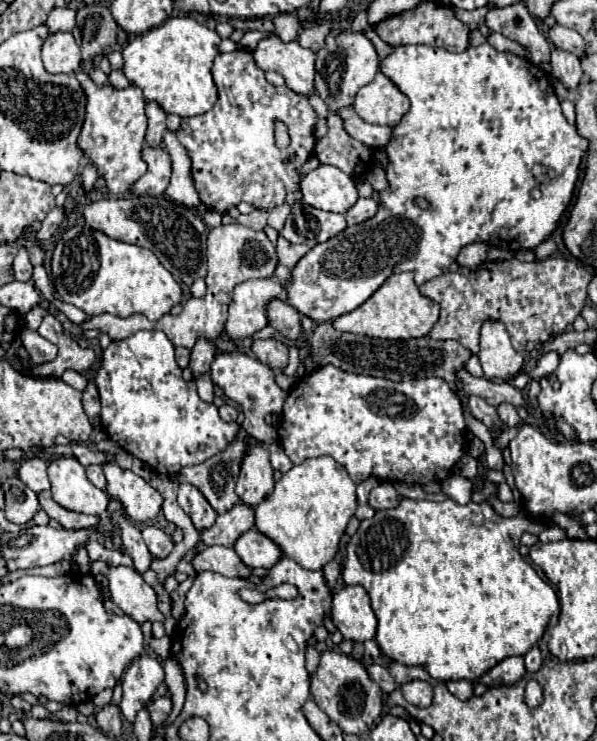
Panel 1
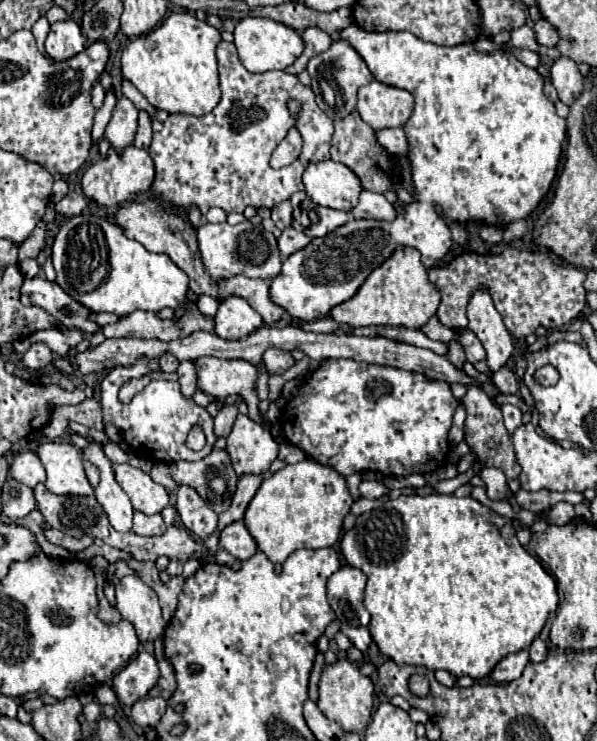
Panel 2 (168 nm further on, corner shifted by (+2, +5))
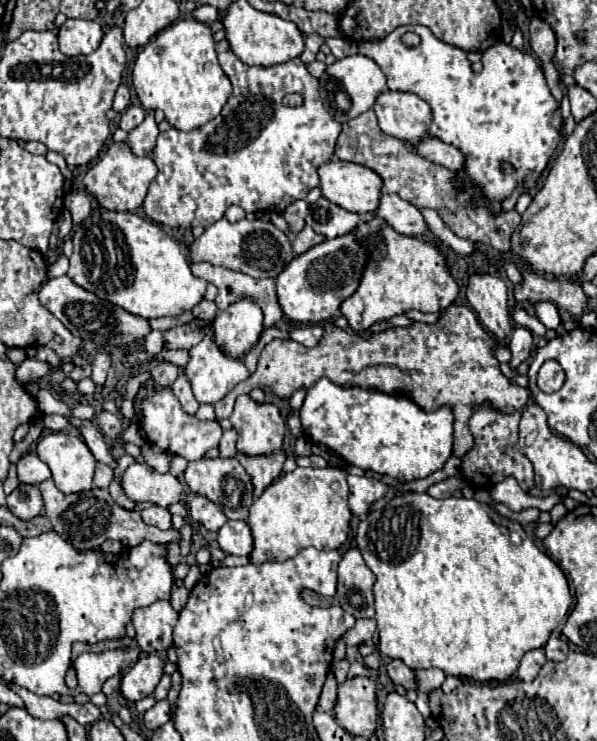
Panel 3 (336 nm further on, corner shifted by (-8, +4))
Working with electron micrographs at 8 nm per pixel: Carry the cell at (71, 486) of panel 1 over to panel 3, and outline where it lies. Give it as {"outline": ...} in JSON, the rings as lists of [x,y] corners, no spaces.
{"outline":[[[50,433],[38,441],[36,453],[50,467],[52,479],[62,493],[92,489],[96,459],[82,437]]]}

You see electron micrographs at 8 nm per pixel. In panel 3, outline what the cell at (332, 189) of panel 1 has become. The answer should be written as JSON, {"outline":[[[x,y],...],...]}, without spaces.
{"outline":[[[332,157],[328,163],[324,163],[318,169],[320,175],[320,189],[322,195],[328,201],[334,201],[334,205],[340,205],[346,211],[352,213],[374,213],[380,205],[380,189],[382,189],[382,177],[378,173],[374,173],[372,169],[364,167],[364,165],[356,165],[350,161],[342,161],[338,157]]]}

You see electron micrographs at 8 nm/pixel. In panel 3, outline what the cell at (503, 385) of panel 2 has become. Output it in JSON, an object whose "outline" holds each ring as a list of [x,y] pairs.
{"outline":[[[516,327],[512,331],[512,337],[510,337],[510,343],[508,343],[508,349],[512,351],[512,361],[510,361],[510,367],[518,367],[532,351],[534,347],[534,339],[532,339],[532,331],[526,329],[526,327]]]}

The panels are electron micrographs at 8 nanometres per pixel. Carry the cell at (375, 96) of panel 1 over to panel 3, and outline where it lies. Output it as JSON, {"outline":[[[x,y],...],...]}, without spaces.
{"outline":[[[386,91],[378,97],[374,111],[378,115],[380,129],[386,135],[410,141],[412,145],[430,137],[430,105],[414,93]]]}

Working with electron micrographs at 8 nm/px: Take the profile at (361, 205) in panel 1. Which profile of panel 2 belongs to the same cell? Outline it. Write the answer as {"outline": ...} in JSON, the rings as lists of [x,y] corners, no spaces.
{"outline":[[[362,190],[358,206],[352,208],[352,216],[354,218],[374,218],[374,220],[394,220],[396,210],[382,194]]]}

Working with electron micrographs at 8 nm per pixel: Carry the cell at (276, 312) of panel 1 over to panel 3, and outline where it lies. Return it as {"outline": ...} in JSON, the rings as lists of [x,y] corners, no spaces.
{"outline":[[[192,263],[192,273],[218,287],[216,305],[220,311],[240,299],[252,299],[264,313],[264,327],[272,327],[276,321],[282,319],[282,309],[278,305],[272,279],[254,279],[250,275],[214,267],[210,263]]]}

